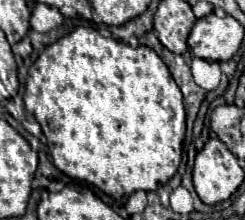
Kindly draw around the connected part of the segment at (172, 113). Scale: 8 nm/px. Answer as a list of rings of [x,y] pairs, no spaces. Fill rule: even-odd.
[[[76,28],[46,46],[30,66],[24,104],[48,138],[54,166],[70,178],[94,184],[112,198],[130,196],[136,190],[152,192],[164,186],[180,166],[186,133],[182,94],[176,82],[172,82],[168,66],[148,46],[130,48],[126,42],[104,38],[94,28]]]

